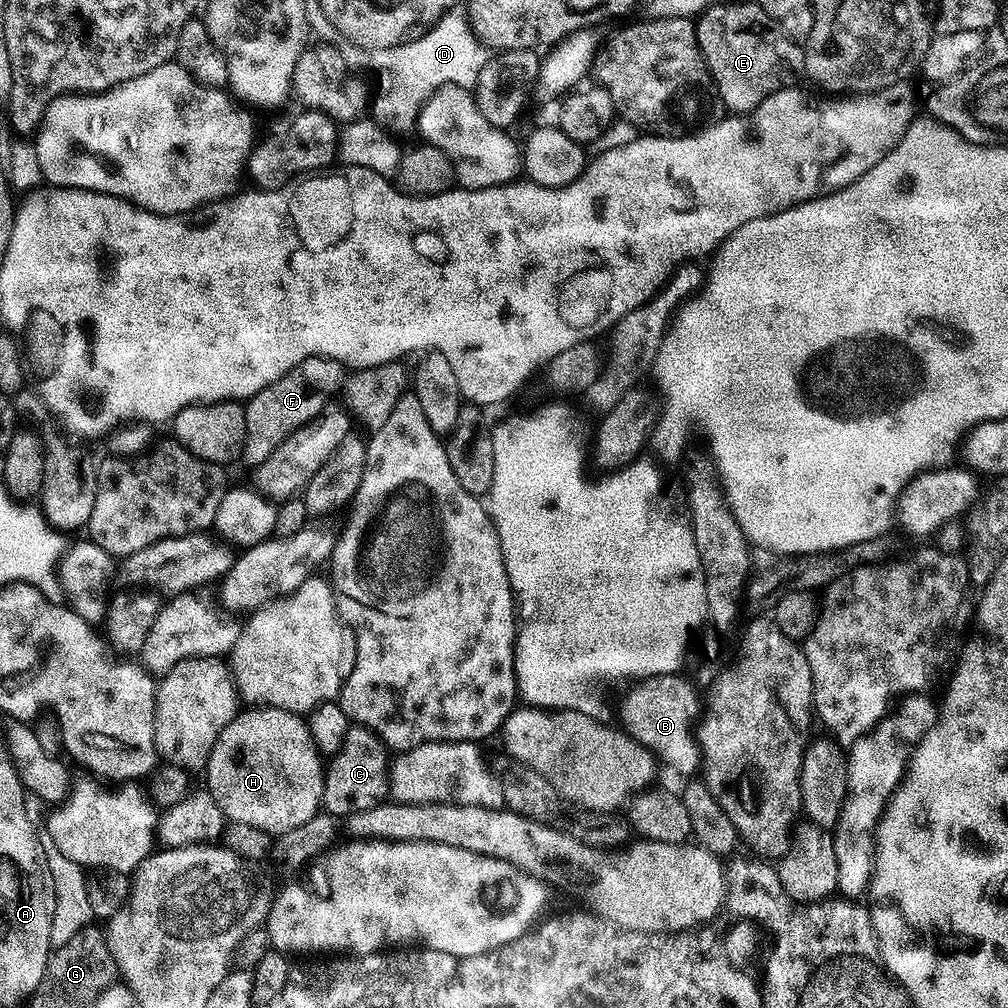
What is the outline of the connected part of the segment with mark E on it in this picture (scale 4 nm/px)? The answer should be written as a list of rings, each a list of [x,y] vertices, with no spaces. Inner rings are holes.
[[[758,2],[752,4],[720,4],[703,13],[698,24],[698,39],[703,47],[712,71],[712,83],[716,85],[716,94],[721,105],[724,104],[736,114],[753,112],[772,93],[780,91],[789,83],[791,76],[800,76],[804,71],[804,54],[799,43],[777,31],[777,21]]]

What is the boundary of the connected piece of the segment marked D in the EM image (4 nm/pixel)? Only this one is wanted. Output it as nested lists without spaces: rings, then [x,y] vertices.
[[[456,10],[446,12],[435,24],[419,33],[415,38],[381,52],[373,52],[371,56],[367,51],[361,50],[357,44],[341,43],[340,56],[346,63],[364,64],[368,59],[372,59],[374,67],[385,68],[388,71],[389,78],[396,80],[388,88],[388,92],[392,96],[380,96],[373,104],[372,101],[370,104],[370,112],[373,112],[374,115],[372,116],[376,124],[389,133],[408,132],[411,128],[413,131],[417,127],[420,118],[420,107],[423,106],[425,100],[432,95],[435,89],[443,88],[445,84],[456,84],[460,88],[471,89],[478,77],[480,77],[481,70],[490,59],[489,49],[472,33],[472,25],[468,23],[467,15],[460,13],[459,16],[458,13],[459,11]]]

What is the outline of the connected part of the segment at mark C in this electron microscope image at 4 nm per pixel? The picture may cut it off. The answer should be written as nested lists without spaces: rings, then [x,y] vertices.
[[[352,724],[345,735],[339,755],[327,761],[324,770],[323,811],[333,818],[347,818],[355,812],[375,808],[389,795],[388,770],[390,752],[369,728]]]

